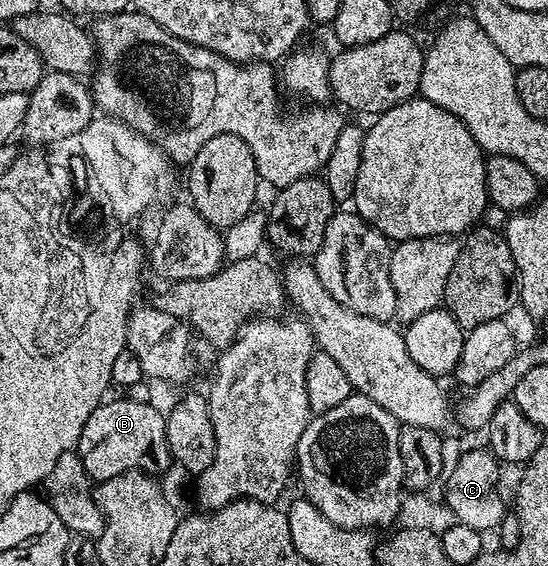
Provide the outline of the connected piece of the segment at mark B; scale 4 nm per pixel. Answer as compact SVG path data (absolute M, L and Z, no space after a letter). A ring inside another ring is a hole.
M110 397L99 403L97 409L88 417L88 421L84 421L84 429L78 438L76 450L91 480L111 479L120 473L135 469L147 473L159 473L158 471L166 471L172 467L172 456L166 432L166 416L148 402L131 397L125 397L125 399Z

